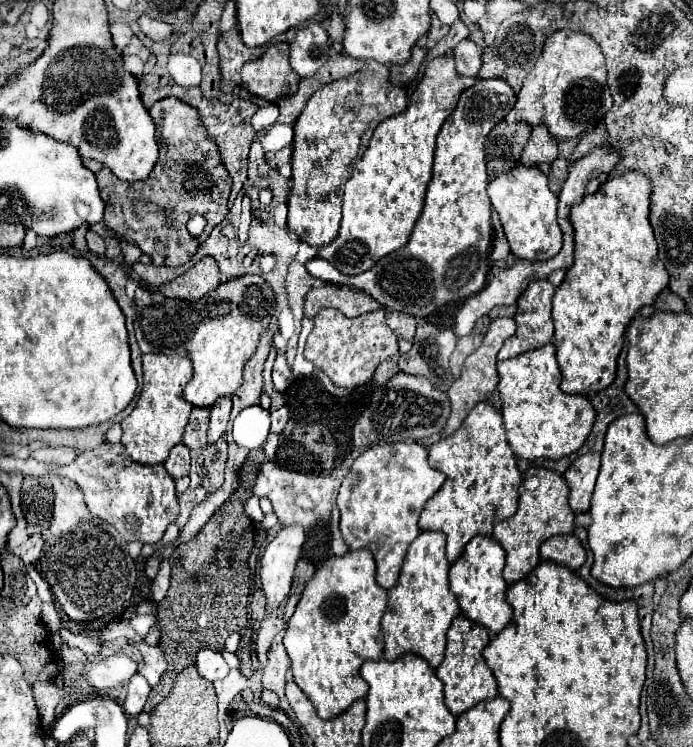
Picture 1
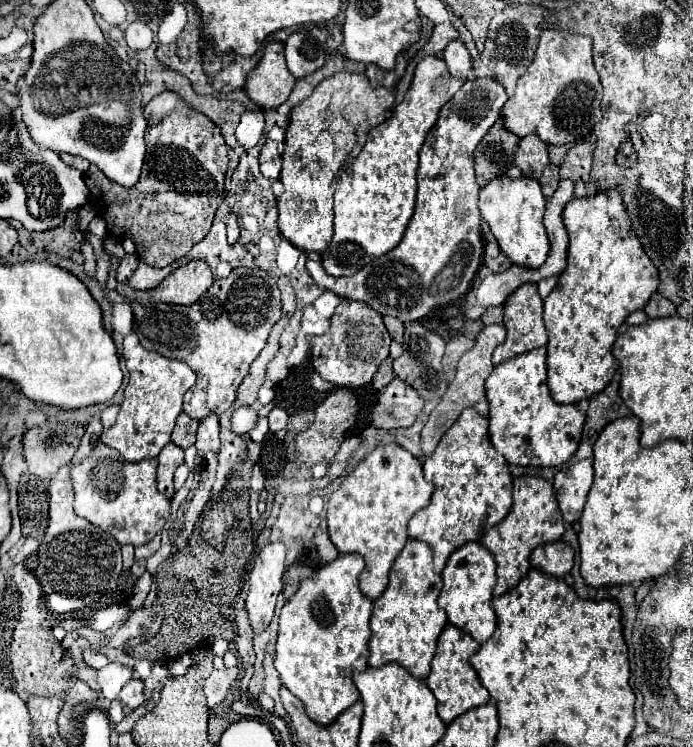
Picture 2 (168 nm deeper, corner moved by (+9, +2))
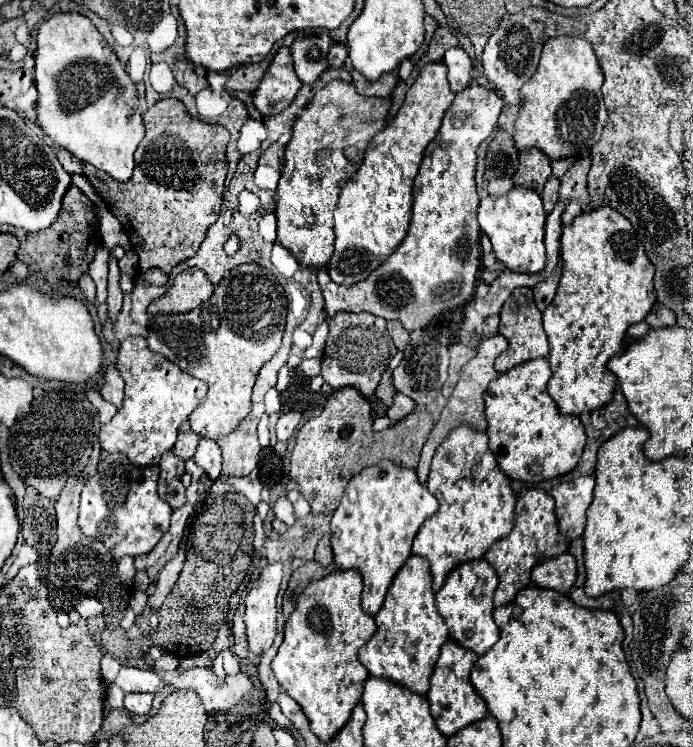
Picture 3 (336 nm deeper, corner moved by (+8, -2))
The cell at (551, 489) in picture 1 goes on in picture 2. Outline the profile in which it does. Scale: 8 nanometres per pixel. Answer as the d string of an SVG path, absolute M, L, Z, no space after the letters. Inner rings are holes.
M539 476L515 478L513 480L513 506L509 514L491 530L487 530L481 538L481 544L495 556L495 562L497 562L497 584L495 584L493 596L501 596L503 592L515 588L515 584L519 584L519 580L529 570L531 552L541 544L559 540L563 532L565 532L563 516L557 506L553 486L545 478L539 478Z

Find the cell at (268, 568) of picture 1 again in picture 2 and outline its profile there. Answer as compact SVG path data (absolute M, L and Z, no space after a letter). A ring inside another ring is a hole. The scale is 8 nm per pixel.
M269 542L261 548L253 570L249 574L249 594L247 594L247 612L253 630L261 632L269 626L275 610L279 592L283 590L283 572L285 572L285 544Z

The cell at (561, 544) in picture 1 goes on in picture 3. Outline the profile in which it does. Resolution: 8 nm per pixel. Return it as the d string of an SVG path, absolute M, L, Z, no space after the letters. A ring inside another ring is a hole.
M562 554L538 564L532 570L532 582L538 588L548 588L566 594L576 582L576 560L572 554Z

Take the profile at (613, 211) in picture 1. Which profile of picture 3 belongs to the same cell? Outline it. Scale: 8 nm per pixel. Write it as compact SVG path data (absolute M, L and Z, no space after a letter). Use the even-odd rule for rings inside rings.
M604 206L596 208L590 214L580 214L574 218L570 226L562 228L560 250L564 258L562 278L554 296L554 306L542 312L544 332L550 340L550 368L552 378L548 382L548 394L556 402L562 414L580 416L582 412L592 412L600 406L612 402L616 376L608 370L608 360L622 352L622 340L626 336L628 326L638 324L646 318L652 304L656 302L652 278L654 266L648 260L642 244L638 242L632 224L616 210Z

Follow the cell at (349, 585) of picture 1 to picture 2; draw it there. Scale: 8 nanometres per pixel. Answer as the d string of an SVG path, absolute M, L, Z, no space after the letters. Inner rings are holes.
M341 554L341 556L337 556L333 562L329 562L329 564L321 566L321 568L317 568L317 570L313 572L313 576L305 578L305 580L299 584L299 590L287 600L287 604L283 606L281 616L279 616L279 636L277 636L277 650L275 650L275 668L277 668L279 676L281 676L283 686L303 702L307 716L309 716L313 722L317 722L317 724L329 724L329 722L333 722L335 716L339 716L343 710L347 710L351 704L355 704L355 702L359 700L359 692L357 692L357 688L355 688L355 684L353 684L353 680L351 680L351 674L353 674L353 670L365 670L365 668L367 668L367 660L369 660L369 638L371 638L369 618L371 618L371 608L373 608L373 600L367 598L367 596L359 590L359 580L357 580L357 578L359 578L359 574L361 574L363 568L365 568L365 560L363 560L363 556L359 556L359 554Z

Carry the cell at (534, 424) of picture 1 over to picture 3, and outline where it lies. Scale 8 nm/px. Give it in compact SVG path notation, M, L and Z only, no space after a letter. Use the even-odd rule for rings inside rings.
M536 358L500 374L490 382L484 394L484 416L488 422L486 434L490 438L490 450L496 456L500 470L512 480L542 482L568 474L576 468L584 452L584 426L576 416L562 416L558 412L558 406L546 392L548 380L548 360Z

